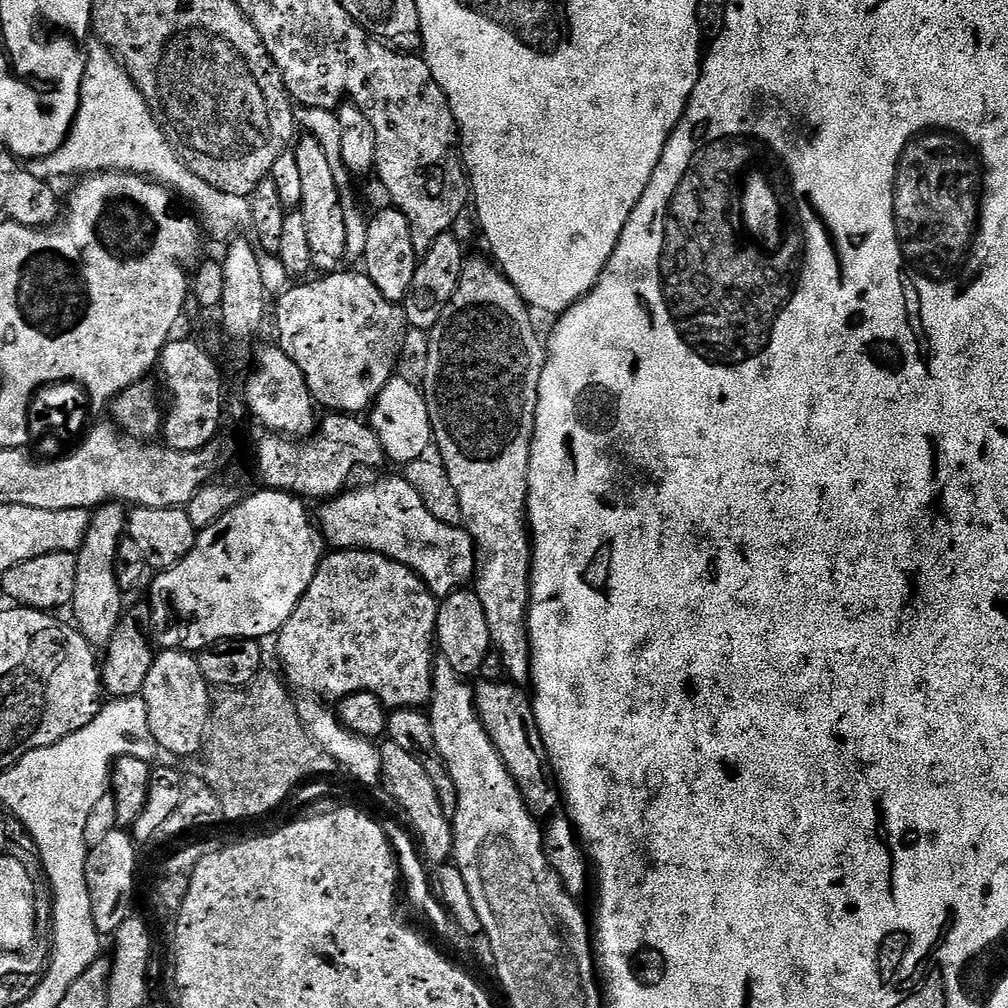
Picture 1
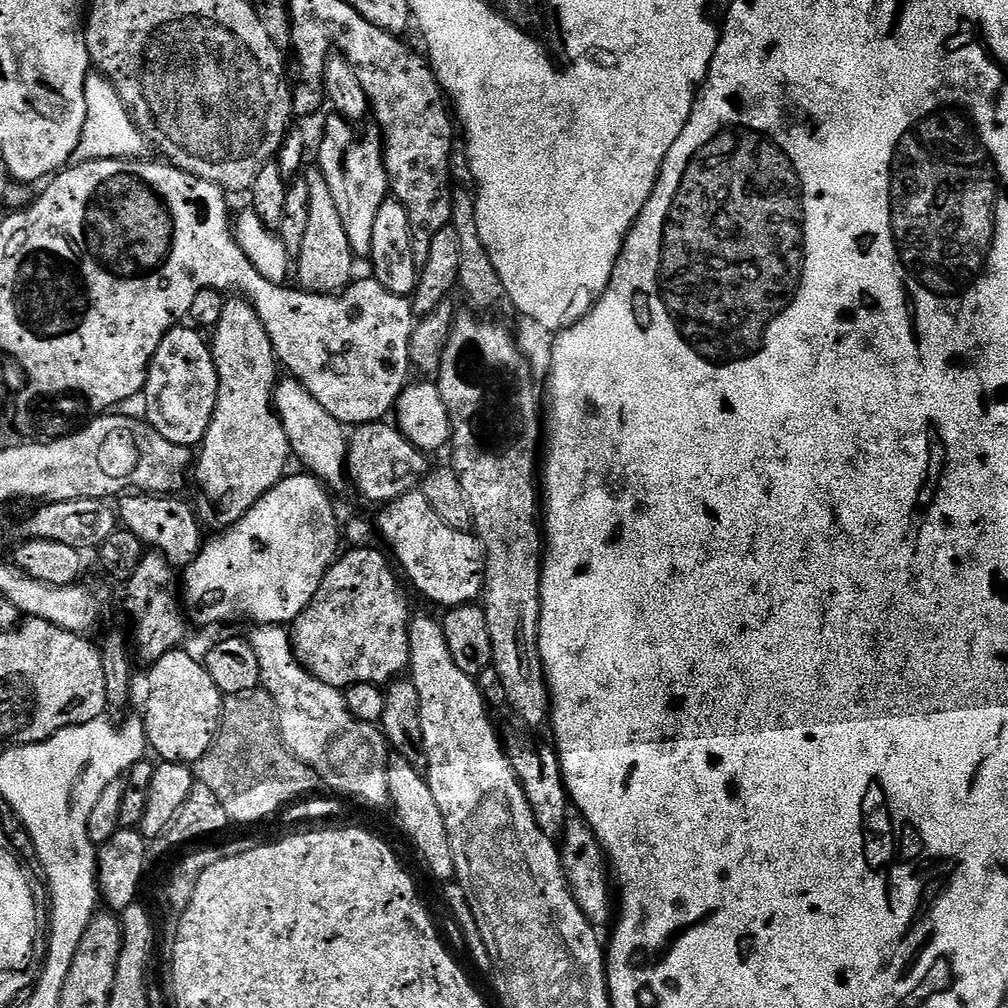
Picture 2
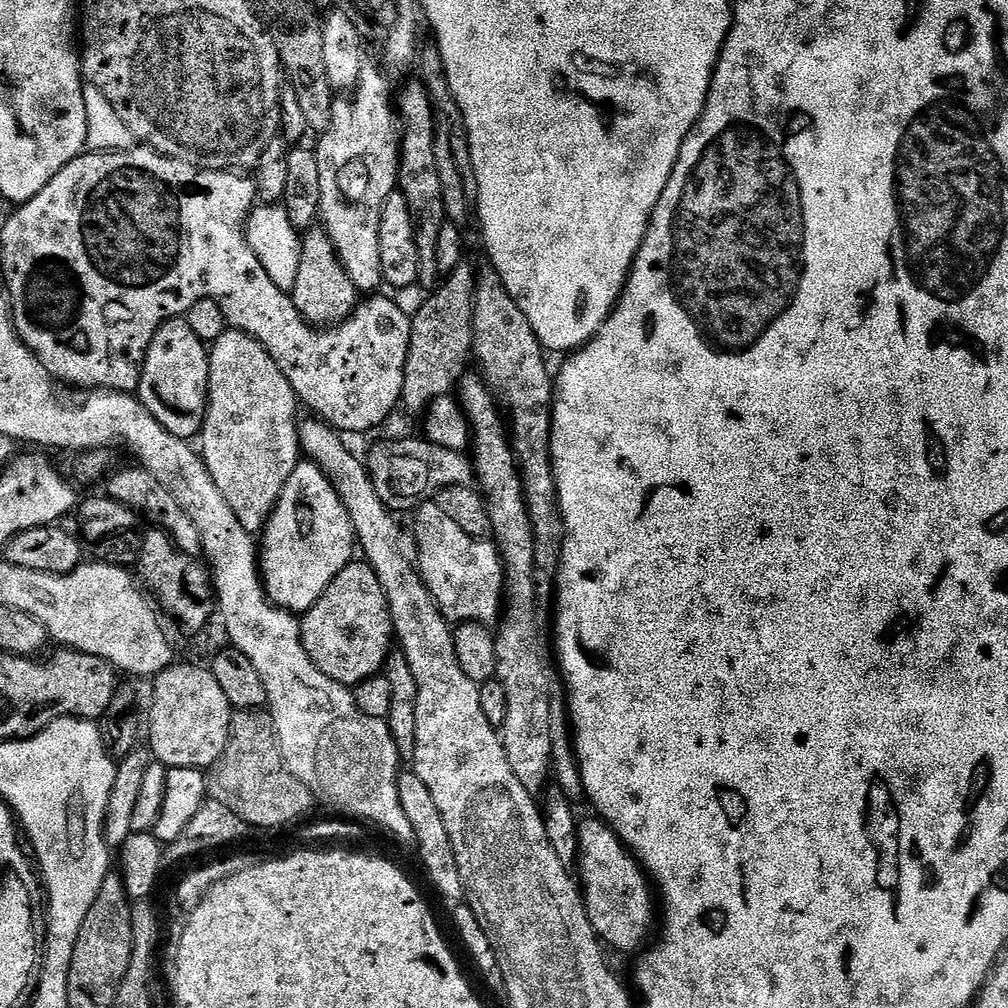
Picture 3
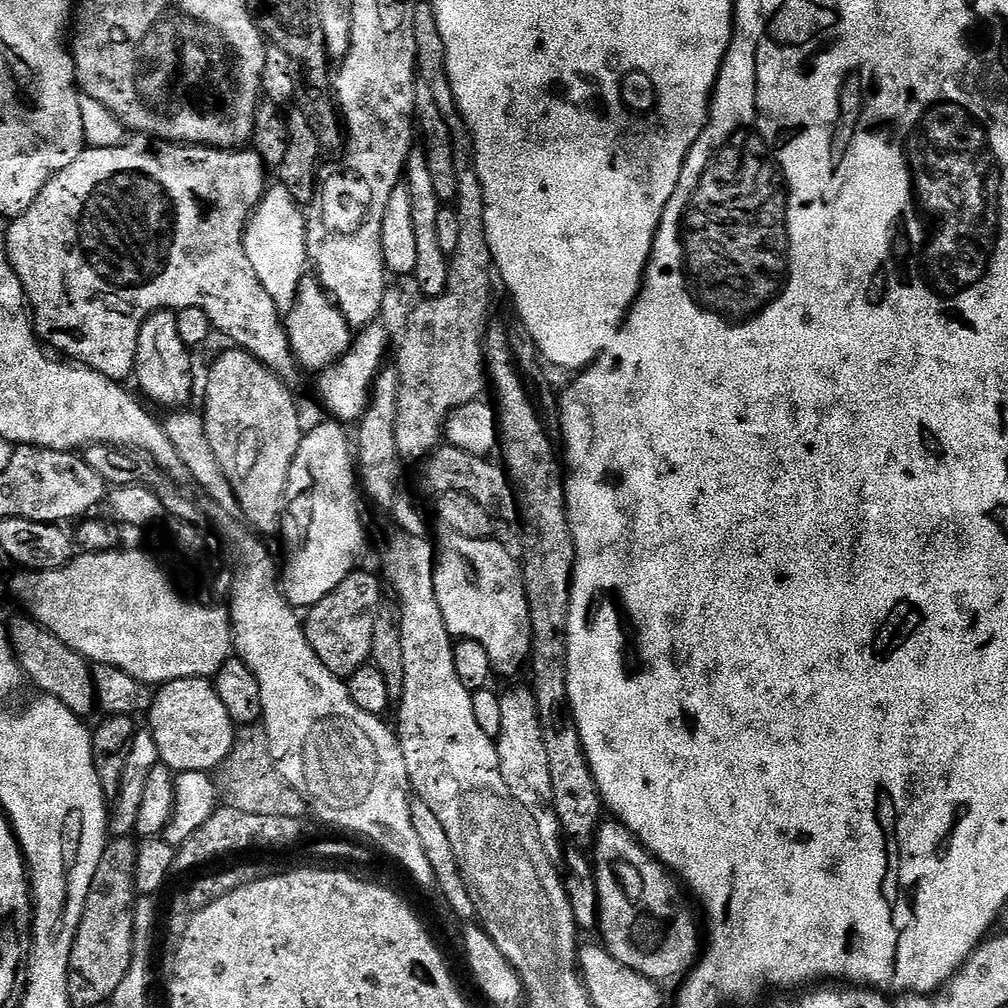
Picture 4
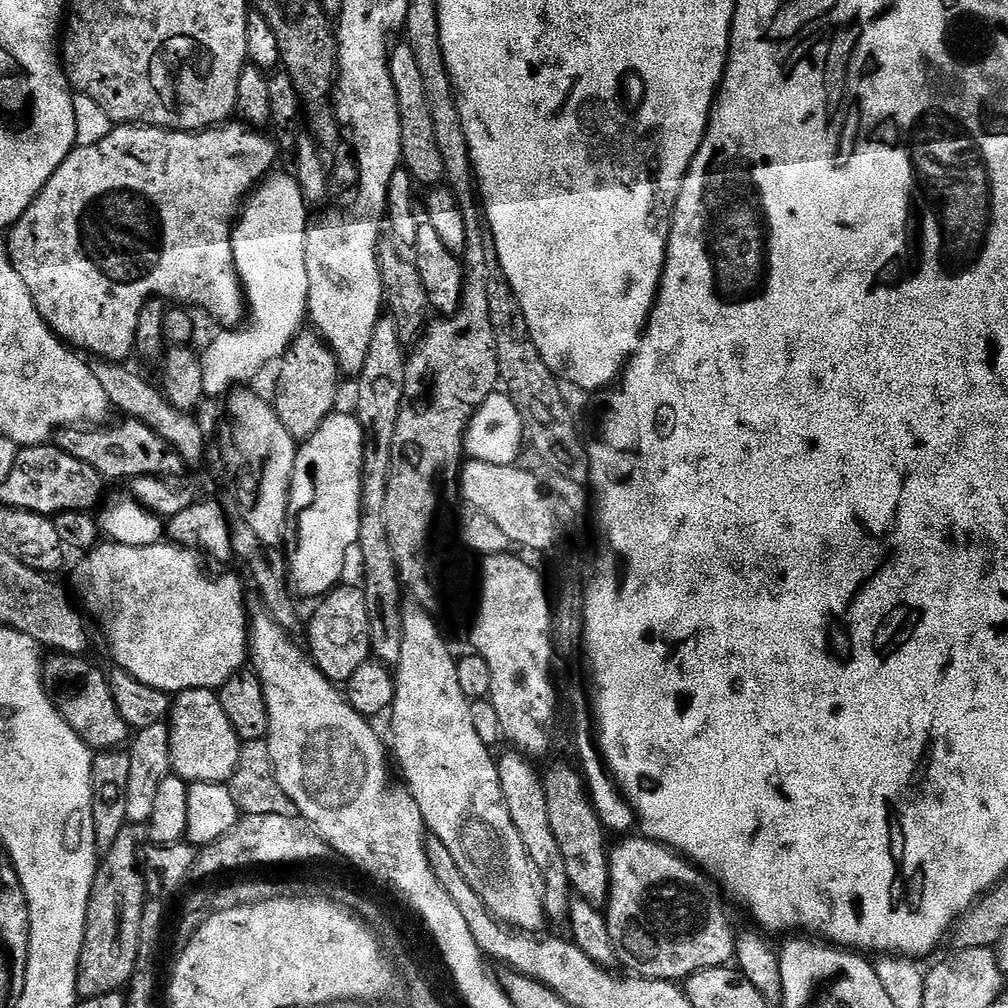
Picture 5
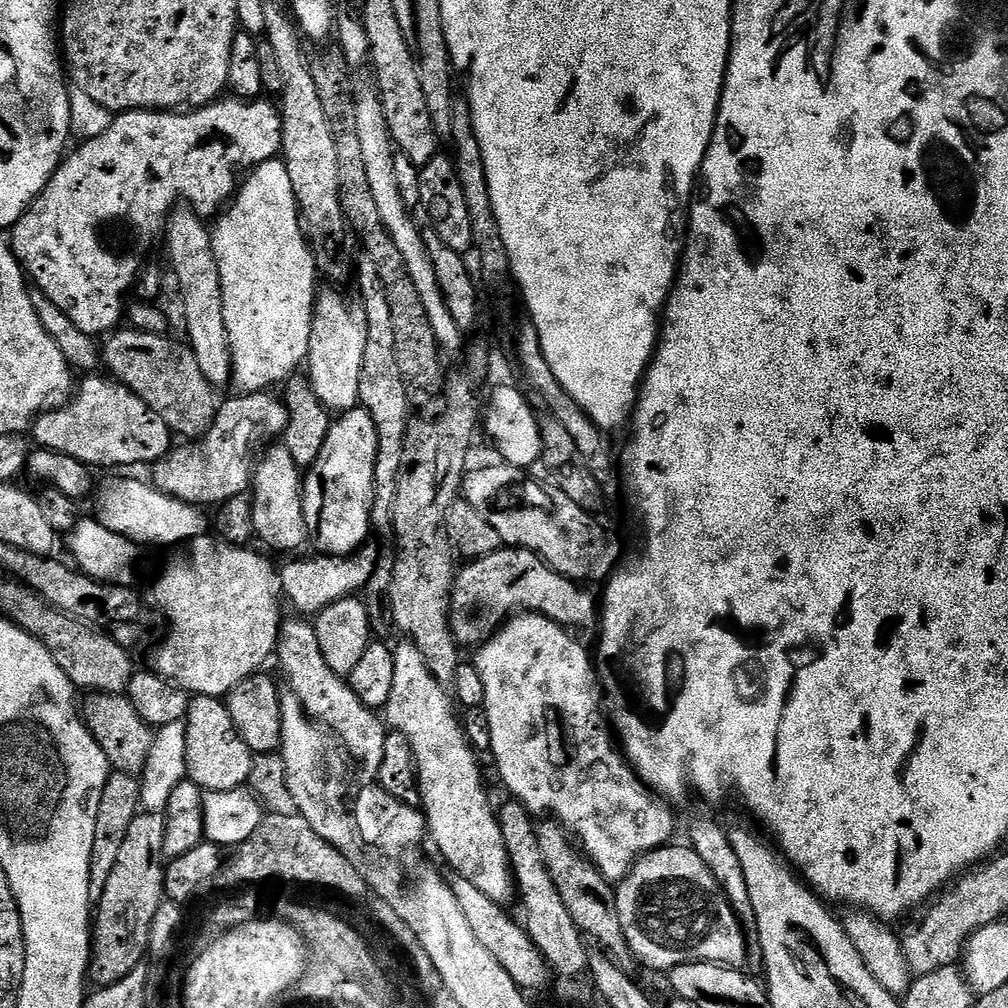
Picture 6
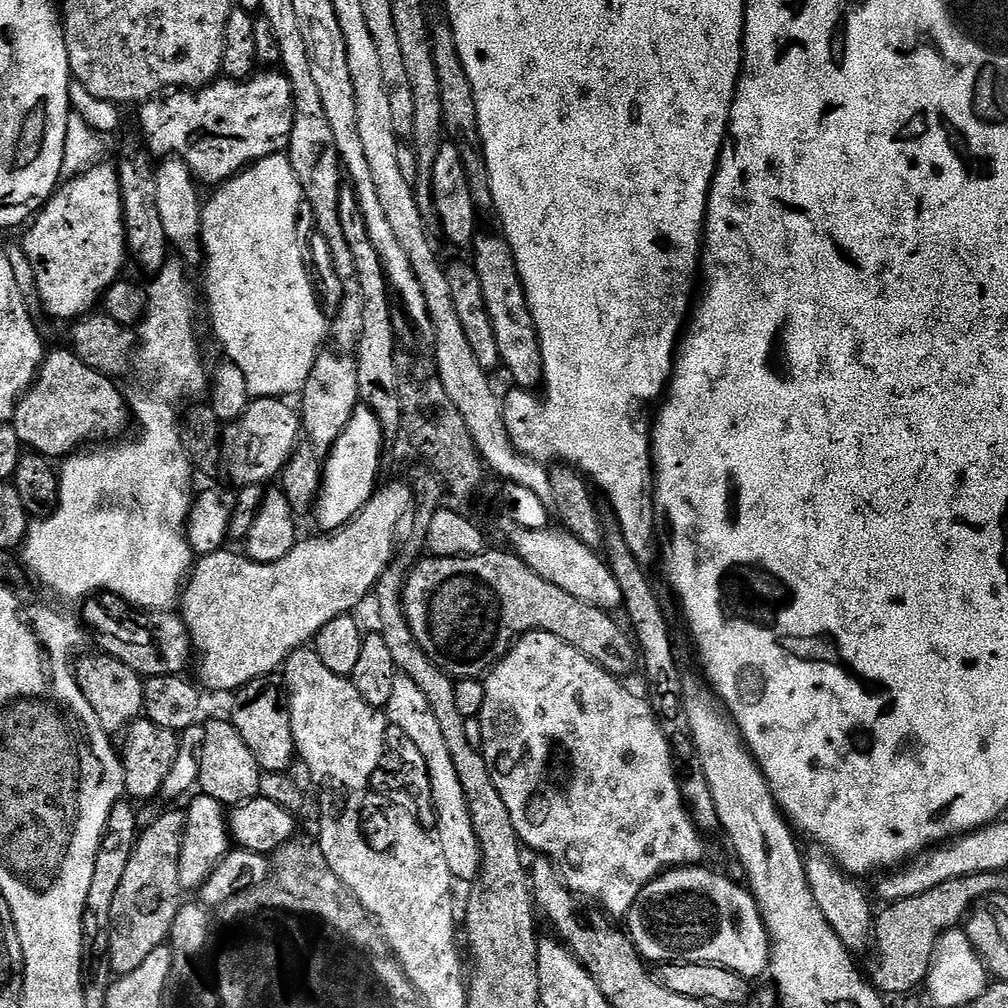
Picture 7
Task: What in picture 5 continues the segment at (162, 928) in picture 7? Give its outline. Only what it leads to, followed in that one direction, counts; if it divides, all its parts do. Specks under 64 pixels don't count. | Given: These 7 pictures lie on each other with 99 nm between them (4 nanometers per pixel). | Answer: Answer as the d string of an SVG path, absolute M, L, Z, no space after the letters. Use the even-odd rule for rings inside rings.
M126 823L113 846L104 852L96 865L96 877L86 910L86 930L76 971L77 997L89 1000L102 994L127 989L136 963L142 938L142 914L148 896L142 871L142 849L148 839L143 824Z

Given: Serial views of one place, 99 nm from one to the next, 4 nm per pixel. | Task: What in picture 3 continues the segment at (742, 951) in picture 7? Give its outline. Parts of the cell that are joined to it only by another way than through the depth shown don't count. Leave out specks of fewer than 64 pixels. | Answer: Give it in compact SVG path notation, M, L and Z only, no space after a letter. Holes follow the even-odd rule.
M581 819L578 830L578 880L582 885L588 917L597 936L609 949L612 947L616 952L639 953L649 943L652 923L658 920L653 885L640 861L632 855L632 849L621 840L620 835L605 820L591 819Z

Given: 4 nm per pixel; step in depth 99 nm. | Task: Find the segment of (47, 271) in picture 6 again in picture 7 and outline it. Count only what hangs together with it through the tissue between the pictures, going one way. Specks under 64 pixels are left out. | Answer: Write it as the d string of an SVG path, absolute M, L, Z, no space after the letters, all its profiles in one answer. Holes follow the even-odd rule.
M264 70L246 80L217 79L199 90L176 90L139 105L144 147L153 157L176 156L191 170L201 185L219 186L253 162L283 153L288 147L292 122L290 82L280 70ZM97 162L93 164L91 168L87 168L85 172L80 173L79 176L65 179L63 183L57 187L52 197L44 201L44 207L35 213L34 219L27 225L26 231L28 231L28 233L22 237L22 243L26 250L26 258L30 258L30 262L34 266L34 278L38 286L40 303L44 305L45 313L47 313L49 317L57 316L58 319L65 320L65 322L71 322L79 317L89 315L89 313L101 303L105 290L107 290L111 284L121 279L123 272L120 271L124 268L124 260L126 262L124 212L123 202L120 200L117 165L112 162L110 162L110 164L104 163L105 162Z

